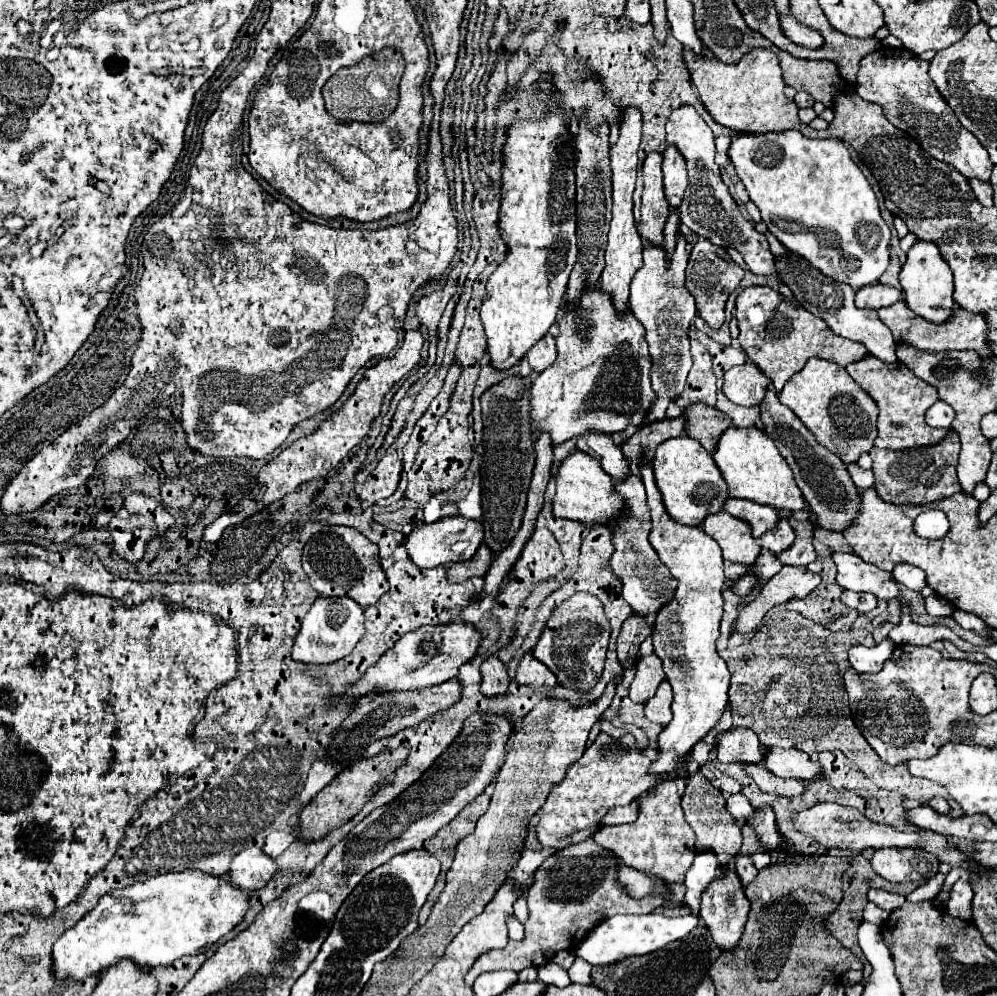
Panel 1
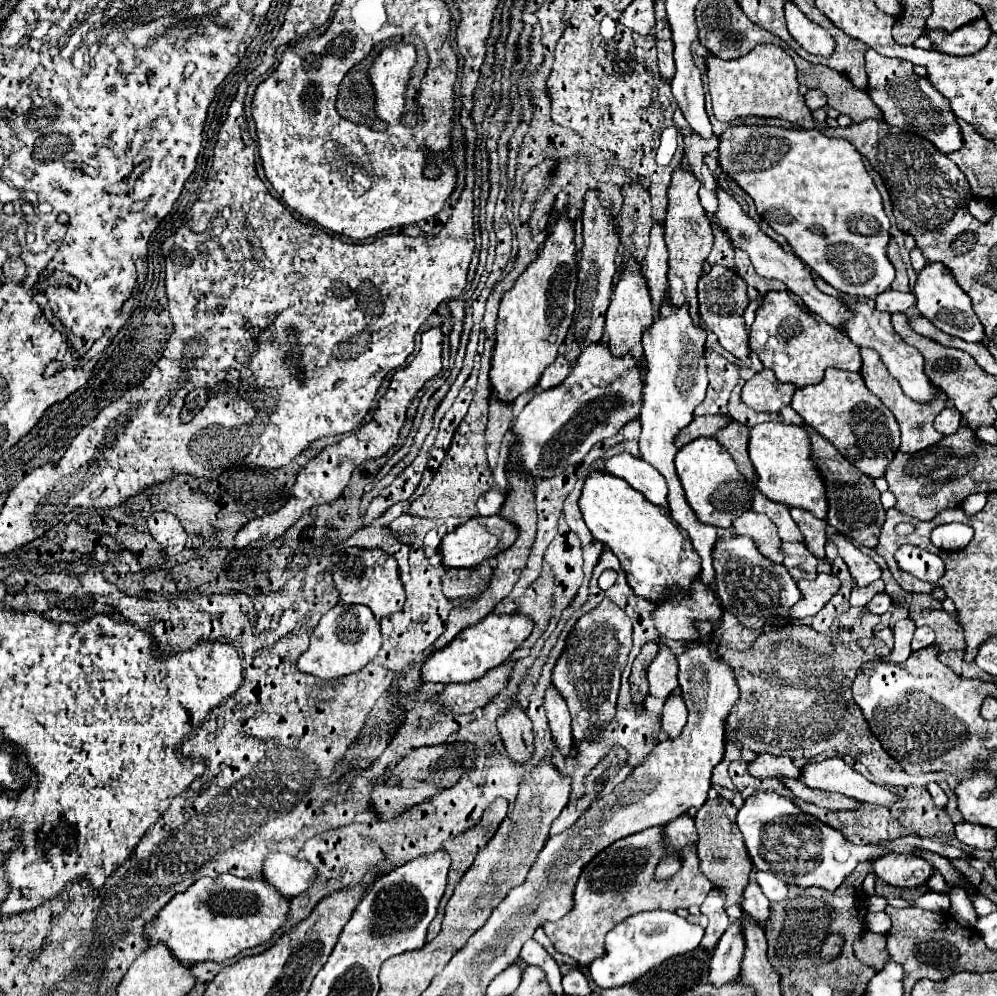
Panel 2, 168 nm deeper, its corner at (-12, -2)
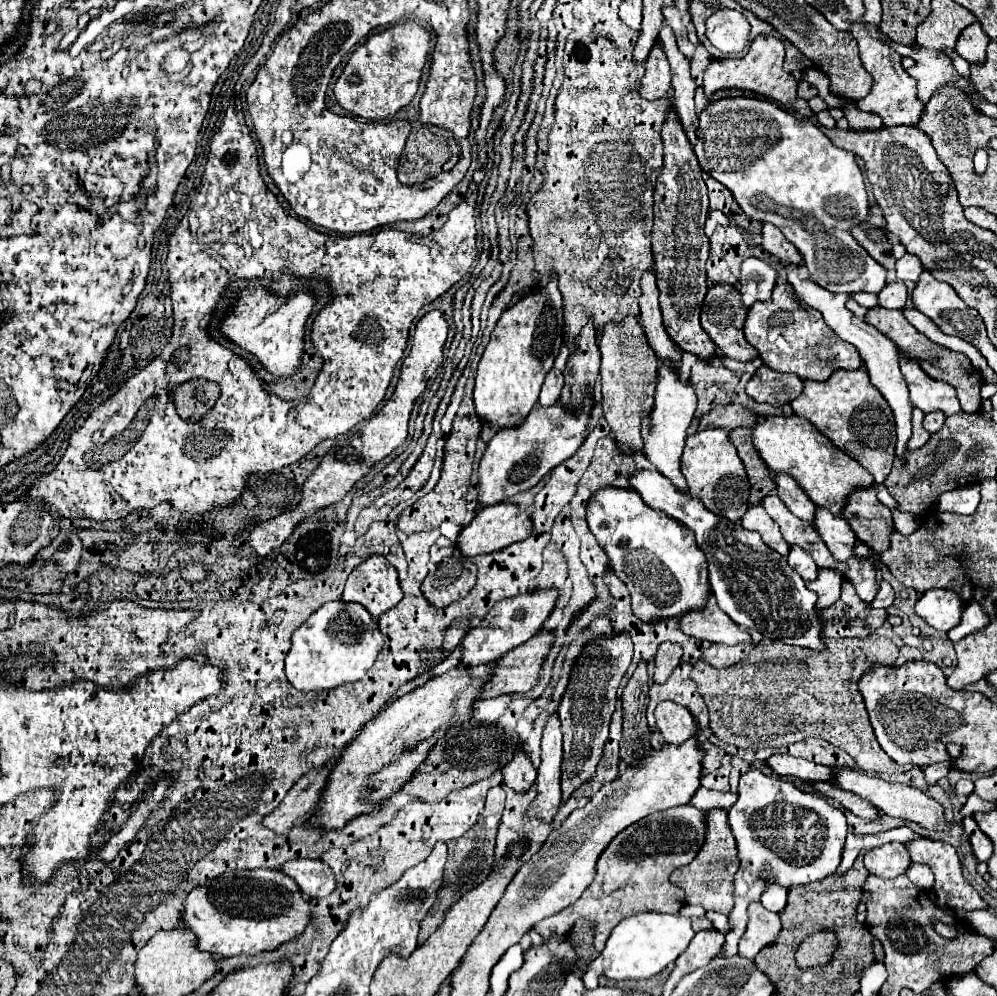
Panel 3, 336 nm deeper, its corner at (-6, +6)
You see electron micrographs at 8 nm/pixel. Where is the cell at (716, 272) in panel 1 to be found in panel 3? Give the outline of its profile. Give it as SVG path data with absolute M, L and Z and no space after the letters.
M715 283L709 287L703 307L701 307L701 327L707 331L707 335L711 337L711 341L723 355L737 359L737 361L749 361L749 359L757 357L757 349L753 349L747 343L747 339L743 337L745 317L747 317L747 309L741 303L737 287L727 285L727 283Z

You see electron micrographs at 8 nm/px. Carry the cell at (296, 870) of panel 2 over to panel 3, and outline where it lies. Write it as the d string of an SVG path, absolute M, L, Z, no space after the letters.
M289 859L283 863L281 871L291 877L307 897L325 897L335 887L331 867L319 859Z

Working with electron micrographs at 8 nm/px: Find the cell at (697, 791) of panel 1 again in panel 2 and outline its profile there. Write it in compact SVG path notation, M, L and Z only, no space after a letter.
M725 797L707 799L695 815L695 827L697 827L697 835L699 835L699 841L697 841L699 871L701 871L701 875L705 875L711 881L711 885L715 889L725 893L725 907L741 901L743 887L747 887L749 873L753 869L753 865L747 857L741 833L735 825L735 815L737 815L737 807L731 801L727 801Z

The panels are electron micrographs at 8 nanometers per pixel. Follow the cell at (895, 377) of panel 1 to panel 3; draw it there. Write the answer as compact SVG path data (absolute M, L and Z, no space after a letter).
M915 407L915 409L913 409L913 435L911 435L911 439L907 441L907 447L909 447L909 449L921 447L921 445L925 445L927 439L929 439L929 433L923 429L923 417L925 417L925 413Z

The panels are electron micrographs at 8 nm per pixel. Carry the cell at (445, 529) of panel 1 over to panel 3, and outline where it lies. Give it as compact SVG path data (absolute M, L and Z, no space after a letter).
M499 503L499 505L481 507L477 511L477 515L473 517L473 521L459 531L455 545L463 557L475 557L475 555L499 551L515 541L521 541L529 535L529 531L531 531L531 521L529 521L529 515L525 511L521 511L513 503Z

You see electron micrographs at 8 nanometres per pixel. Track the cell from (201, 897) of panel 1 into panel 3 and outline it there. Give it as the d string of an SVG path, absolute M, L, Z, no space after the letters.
M253 869L253 871L227 871L209 883L201 885L197 891L189 891L183 901L181 923L185 931L191 931L197 937L197 949L207 951L219 957L231 957L239 953L255 955L261 951L277 949L281 943L299 935L311 917L309 899L305 899L299 887L275 869Z

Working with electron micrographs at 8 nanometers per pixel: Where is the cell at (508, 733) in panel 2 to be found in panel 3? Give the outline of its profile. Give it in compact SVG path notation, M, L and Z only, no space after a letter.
M517 751L513 759L501 769L505 783L515 791L525 791L535 783L537 771L525 751Z

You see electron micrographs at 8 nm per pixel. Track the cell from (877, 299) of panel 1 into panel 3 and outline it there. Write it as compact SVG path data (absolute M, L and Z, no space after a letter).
M901 281L889 283L877 293L877 299L879 299L879 307L903 309L905 301L907 301L907 289L905 289L905 285Z

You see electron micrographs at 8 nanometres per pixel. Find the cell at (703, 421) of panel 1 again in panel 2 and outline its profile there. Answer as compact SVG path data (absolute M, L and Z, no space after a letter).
M731 421L725 429L721 429L715 439L729 451L733 461L737 463L739 471L755 483L755 469L751 467L751 459L747 459L747 439L749 439L749 429L737 421Z

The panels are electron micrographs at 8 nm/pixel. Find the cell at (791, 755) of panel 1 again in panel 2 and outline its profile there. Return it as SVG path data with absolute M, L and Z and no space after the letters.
M831 757L825 759L823 763L805 765L801 771L803 771L801 781L821 791L841 793L861 803L875 803L881 807L889 807L901 801L897 793L891 793L889 789L871 783L861 773L857 773L851 765L847 765L841 757Z

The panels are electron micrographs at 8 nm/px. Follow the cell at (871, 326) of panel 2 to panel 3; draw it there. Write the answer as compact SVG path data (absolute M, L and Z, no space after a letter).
M899 351L897 355L899 355L901 373L905 377L905 383L907 383L909 395L911 395L911 403L915 407L919 407L923 413L941 409L947 417L961 411L959 399L951 385L947 385L943 381L935 381L933 377L925 375L925 371L921 371L919 363L913 361L911 357L907 357L903 351Z

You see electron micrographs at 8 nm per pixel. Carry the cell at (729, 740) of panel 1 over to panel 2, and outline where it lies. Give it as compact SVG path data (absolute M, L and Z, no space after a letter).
M769 753L757 755L757 759L753 763L749 763L749 773L753 777L761 777L761 779L771 779L771 777L799 779L801 777L801 769L795 767L789 757L775 757Z

